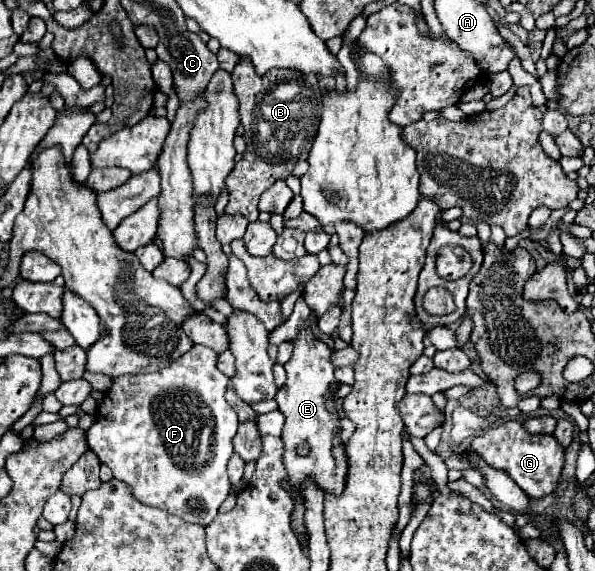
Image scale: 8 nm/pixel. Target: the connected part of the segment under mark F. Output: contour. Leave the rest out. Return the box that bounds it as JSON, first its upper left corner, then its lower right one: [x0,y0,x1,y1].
[86,345,238,527]

